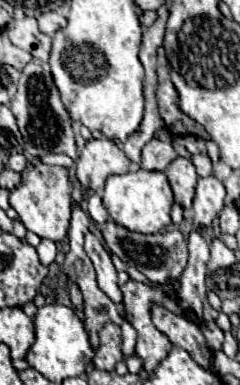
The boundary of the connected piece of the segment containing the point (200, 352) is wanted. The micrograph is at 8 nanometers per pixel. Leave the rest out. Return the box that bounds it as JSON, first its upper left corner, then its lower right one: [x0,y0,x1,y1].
[152,305,212,369]

